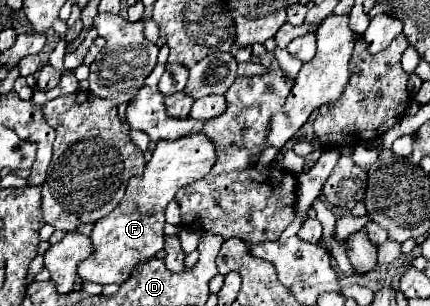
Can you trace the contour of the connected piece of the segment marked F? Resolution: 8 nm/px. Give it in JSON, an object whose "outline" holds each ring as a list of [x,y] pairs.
{"outline":[[[203,134],[177,138],[173,142],[167,142],[167,140],[157,142],[157,148],[153,150],[151,160],[145,164],[143,174],[131,178],[131,182],[127,184],[123,202],[119,202],[119,206],[115,206],[115,210],[107,214],[107,218],[101,218],[99,222],[95,222],[95,226],[83,224],[77,228],[77,232],[85,236],[91,234],[89,238],[93,244],[91,258],[79,262],[77,276],[97,284],[125,282],[133,266],[149,260],[163,248],[165,206],[173,200],[179,188],[209,174],[213,164],[215,164],[215,148],[209,142],[209,138]]]}

